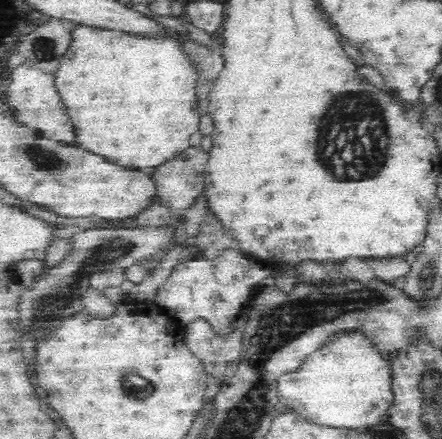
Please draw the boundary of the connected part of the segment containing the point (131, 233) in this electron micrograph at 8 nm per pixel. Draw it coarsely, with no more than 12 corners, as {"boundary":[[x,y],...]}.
{"boundary":[[94,228],[22,291],[20,336],[86,310],[86,284],[158,254],[173,228]]}

